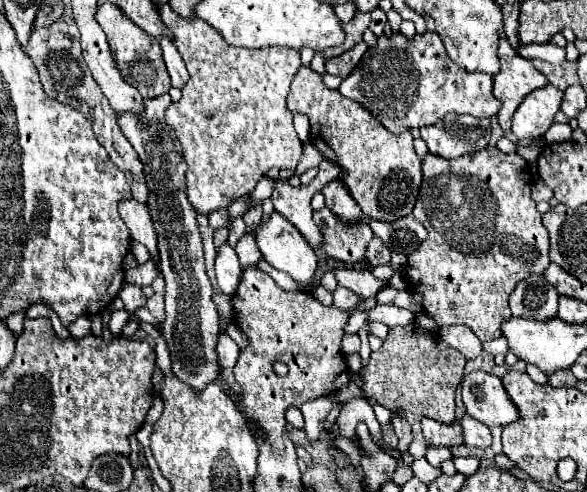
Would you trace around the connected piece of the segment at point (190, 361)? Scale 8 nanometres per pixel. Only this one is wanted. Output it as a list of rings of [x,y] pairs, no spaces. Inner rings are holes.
[[[169,93],[159,95],[155,99],[147,99],[147,111],[143,111],[143,119],[139,119],[139,115],[119,115],[119,125],[145,165],[147,185],[151,191],[147,207],[151,211],[151,217],[153,217],[153,223],[155,223],[155,229],[159,235],[159,271],[167,285],[167,291],[165,291],[165,315],[167,317],[165,317],[161,333],[169,343],[175,375],[179,375],[179,379],[191,383],[191,387],[203,387],[203,383],[217,381],[217,375],[219,375],[219,363],[217,363],[217,351],[215,351],[217,335],[219,335],[219,315],[217,315],[217,307],[211,299],[213,289],[211,289],[211,281],[209,281],[209,277],[205,273],[205,265],[203,265],[203,241],[199,235],[195,209],[191,207],[191,203],[187,203],[187,193],[185,193],[185,169],[187,167],[181,157],[179,141],[175,139],[173,131],[165,123],[165,109],[169,107],[169,103],[171,103]]]

